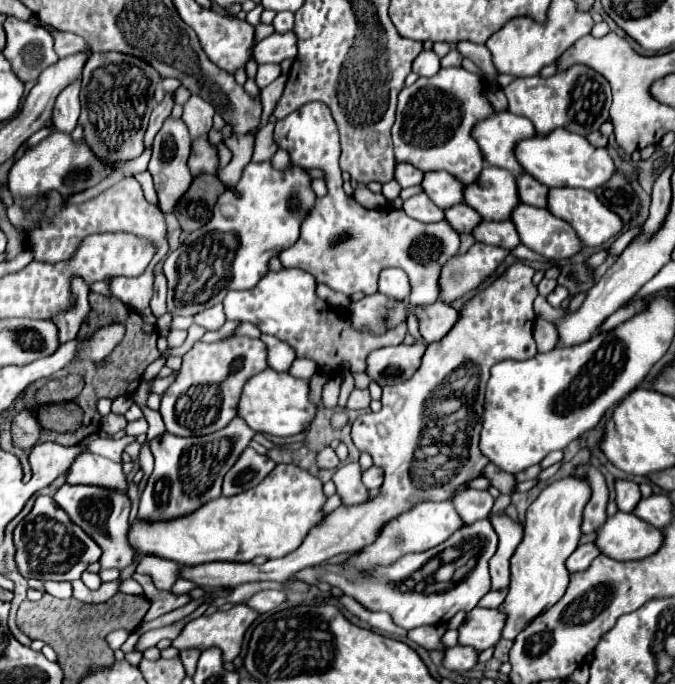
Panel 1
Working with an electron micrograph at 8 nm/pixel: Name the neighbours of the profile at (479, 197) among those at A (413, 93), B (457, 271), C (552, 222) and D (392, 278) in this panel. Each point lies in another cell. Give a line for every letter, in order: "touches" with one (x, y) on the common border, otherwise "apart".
A: touches (476, 177)
B: apart
C: touches (511, 210)
D: apart

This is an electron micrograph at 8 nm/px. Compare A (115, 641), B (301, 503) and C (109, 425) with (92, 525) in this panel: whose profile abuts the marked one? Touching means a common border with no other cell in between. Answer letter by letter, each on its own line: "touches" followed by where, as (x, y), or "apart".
A: apart
B: touches (127, 540)
C: apart

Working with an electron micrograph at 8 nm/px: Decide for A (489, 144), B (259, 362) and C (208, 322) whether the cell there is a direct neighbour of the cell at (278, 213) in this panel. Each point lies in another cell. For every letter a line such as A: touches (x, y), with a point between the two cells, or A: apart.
A: apart
B: apart
C: touches (207, 308)

